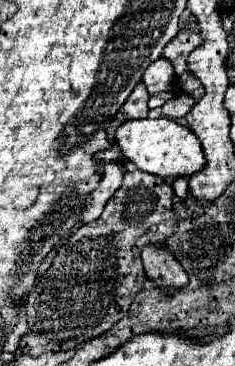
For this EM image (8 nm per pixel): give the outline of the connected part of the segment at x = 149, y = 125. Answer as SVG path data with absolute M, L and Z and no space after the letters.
M166 116L158 120L150 120L150 118L126 120L122 126L116 128L114 134L116 134L116 144L126 160L134 162L138 170L156 174L164 180L172 180L176 176L192 176L206 162L194 132L188 126L182 126Z

